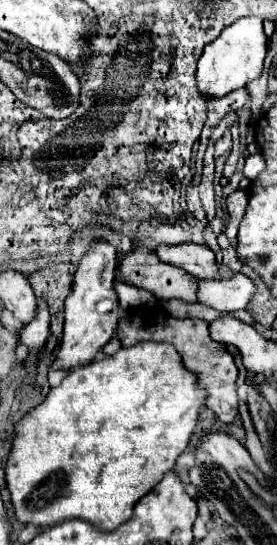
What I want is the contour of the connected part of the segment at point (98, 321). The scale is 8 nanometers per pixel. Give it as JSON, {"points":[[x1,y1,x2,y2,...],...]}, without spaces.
{"points":[[106,241,92,243,90,251,80,261,80,267,74,277,72,293,66,297,66,323,64,335,56,353,54,363,50,369,58,371,72,371,76,367,88,365,96,359,102,347,114,337,118,319,120,319,120,305,118,295,114,291,114,273,116,273,116,249]]}

